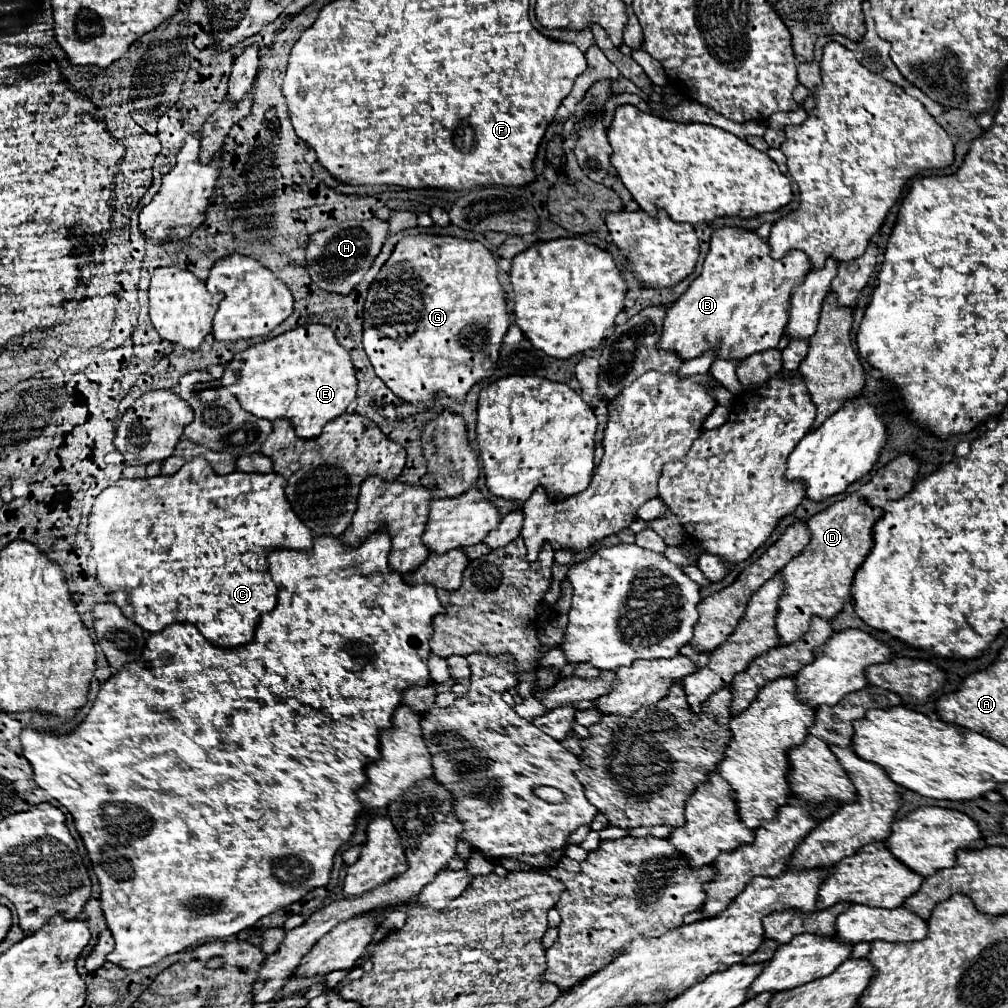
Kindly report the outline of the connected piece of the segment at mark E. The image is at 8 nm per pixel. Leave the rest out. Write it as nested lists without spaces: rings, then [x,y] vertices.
[[[307,324],[277,338],[255,344],[227,364],[221,384],[239,400],[243,410],[257,418],[285,418],[299,438],[319,438],[327,422],[349,410],[357,380],[349,358],[331,332],[321,324]]]

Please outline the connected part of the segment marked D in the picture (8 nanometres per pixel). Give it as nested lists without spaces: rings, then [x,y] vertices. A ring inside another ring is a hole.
[[[901,454],[899,458],[891,460],[889,464],[885,464],[881,470],[877,470],[873,474],[873,478],[861,486],[859,490],[847,494],[843,500],[835,502],[833,506],[829,506],[827,510],[807,518],[807,528],[811,530],[811,540],[805,546],[805,550],[793,558],[781,572],[781,582],[783,582],[783,592],[779,596],[777,602],[777,616],[775,616],[775,630],[779,636],[779,646],[787,646],[795,640],[799,640],[807,630],[809,630],[809,622],[813,616],[825,618],[825,620],[833,620],[835,614],[843,608],[843,604],[849,600],[849,590],[851,590],[851,582],[855,578],[855,572],[859,570],[859,566],[863,564],[863,560],[867,558],[871,546],[873,546],[873,524],[881,518],[883,510],[873,506],[871,500],[879,498],[879,500],[893,500],[893,498],[903,498],[911,488],[913,488],[913,480],[917,474],[917,460],[911,458],[909,454]]]

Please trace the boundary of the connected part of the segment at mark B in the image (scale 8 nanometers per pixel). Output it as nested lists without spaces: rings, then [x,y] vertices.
[[[719,228],[713,232],[709,254],[703,262],[701,276],[693,280],[689,290],[667,308],[663,320],[663,334],[657,342],[659,350],[671,350],[679,354],[681,360],[693,360],[705,352],[715,352],[723,360],[745,360],[755,352],[765,352],[777,348],[783,328],[787,326],[787,310],[793,286],[801,284],[811,270],[807,254],[791,252],[781,260],[769,256],[769,244],[763,242],[755,232],[745,232],[739,228]]]

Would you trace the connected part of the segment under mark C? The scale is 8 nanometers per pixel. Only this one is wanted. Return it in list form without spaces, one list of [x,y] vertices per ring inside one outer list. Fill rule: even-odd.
[[[191,460],[187,462],[177,474],[173,476],[153,476],[153,478],[143,478],[143,480],[119,480],[113,486],[105,488],[93,502],[91,514],[89,514],[89,526],[87,526],[87,540],[91,542],[91,558],[97,564],[97,580],[103,586],[105,594],[111,596],[111,602],[119,606],[125,618],[133,620],[137,626],[143,630],[155,634],[161,632],[165,626],[175,624],[175,622],[189,622],[199,626],[199,632],[209,640],[213,646],[219,648],[235,648],[249,644],[255,636],[255,628],[259,624],[259,618],[265,612],[271,612],[277,604],[277,588],[271,582],[271,574],[267,570],[267,554],[277,548],[287,548],[287,550],[311,550],[313,546],[313,536],[303,522],[295,516],[291,510],[287,498],[285,498],[285,480],[283,476],[271,472],[271,474],[243,474],[243,472],[231,472],[227,476],[217,476],[207,460]]]

